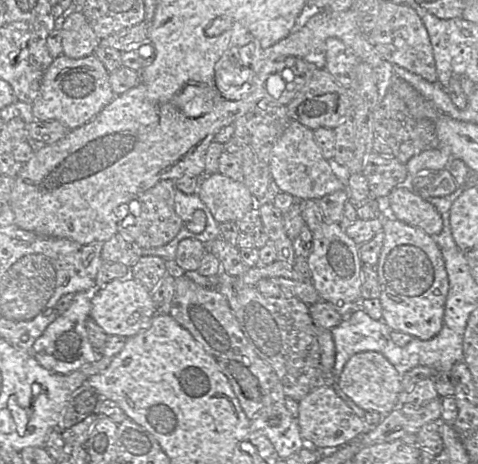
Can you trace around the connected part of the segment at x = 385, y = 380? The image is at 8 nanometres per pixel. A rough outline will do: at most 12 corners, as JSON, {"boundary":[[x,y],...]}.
{"boundary":[[382,354],[353,355],[344,395],[364,411],[396,407],[398,372]]}

